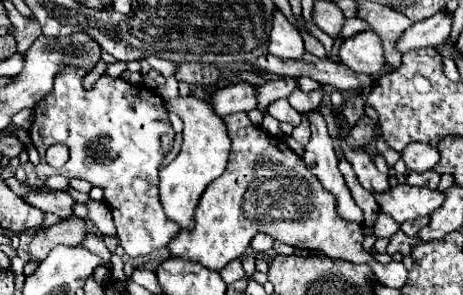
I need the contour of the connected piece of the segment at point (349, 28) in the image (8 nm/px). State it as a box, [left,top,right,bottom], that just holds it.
[339,18,369,38]

